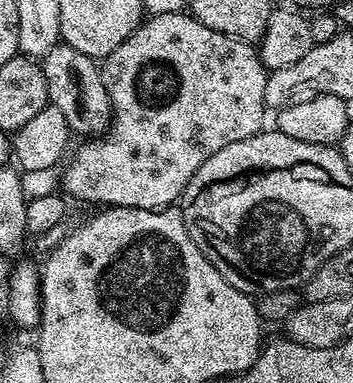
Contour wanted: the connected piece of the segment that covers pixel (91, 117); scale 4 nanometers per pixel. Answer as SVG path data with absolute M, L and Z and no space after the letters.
M59 42L48 50L48 54L41 57L42 73L48 86L49 107L60 110L64 118L68 121L71 133L78 138L97 138L110 128L110 99L108 90L102 81L102 70L99 61L94 60L88 54L80 54L80 50L72 50L72 46Z

